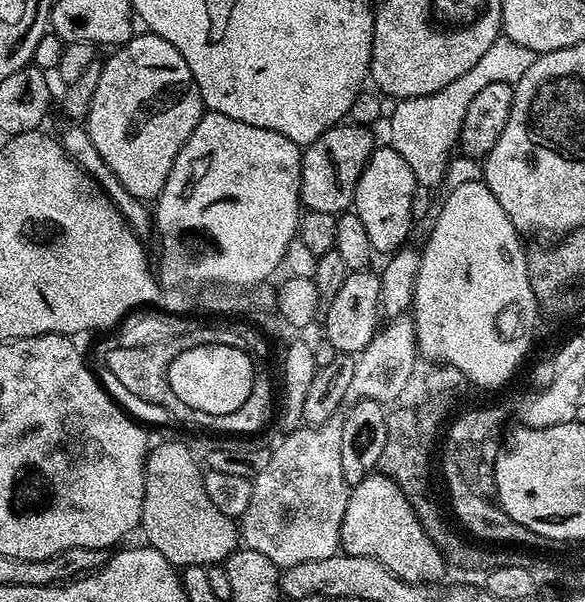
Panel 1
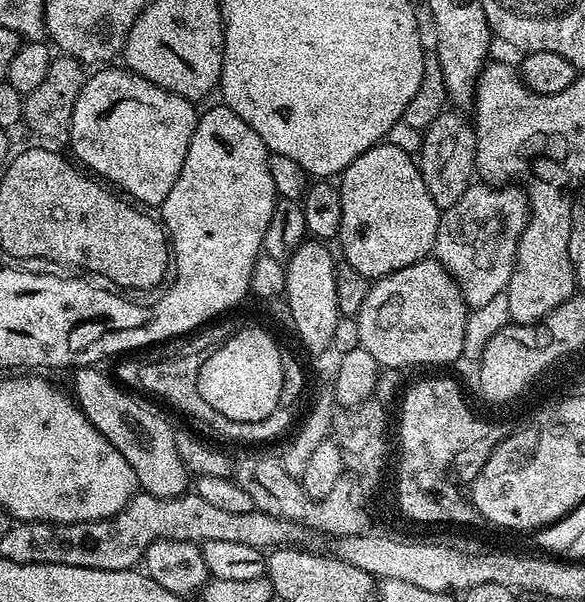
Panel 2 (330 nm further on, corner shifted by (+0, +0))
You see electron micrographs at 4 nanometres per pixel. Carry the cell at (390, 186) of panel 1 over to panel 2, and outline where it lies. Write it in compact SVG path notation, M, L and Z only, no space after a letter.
M387 142L375 144L370 150L354 158L354 162L350 162L350 166L339 177L338 187L341 208L338 242L344 251L343 259L368 281L375 282L382 276L394 274L425 259L433 251L442 208L430 194L419 163L409 153L398 150L398 146L390 146Z

